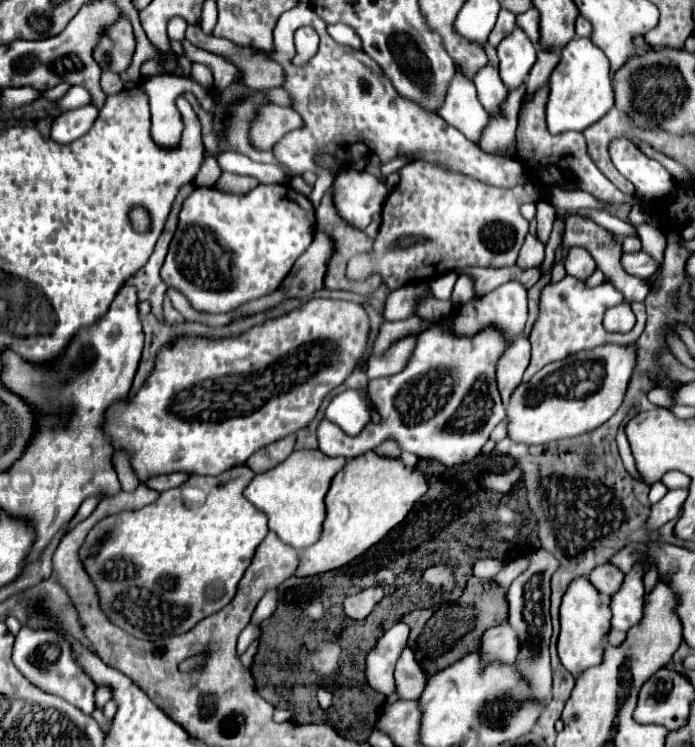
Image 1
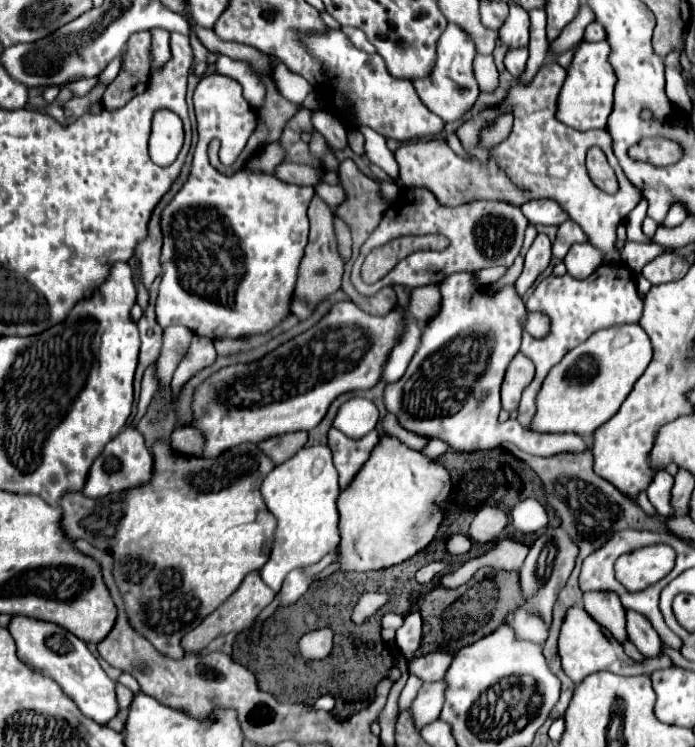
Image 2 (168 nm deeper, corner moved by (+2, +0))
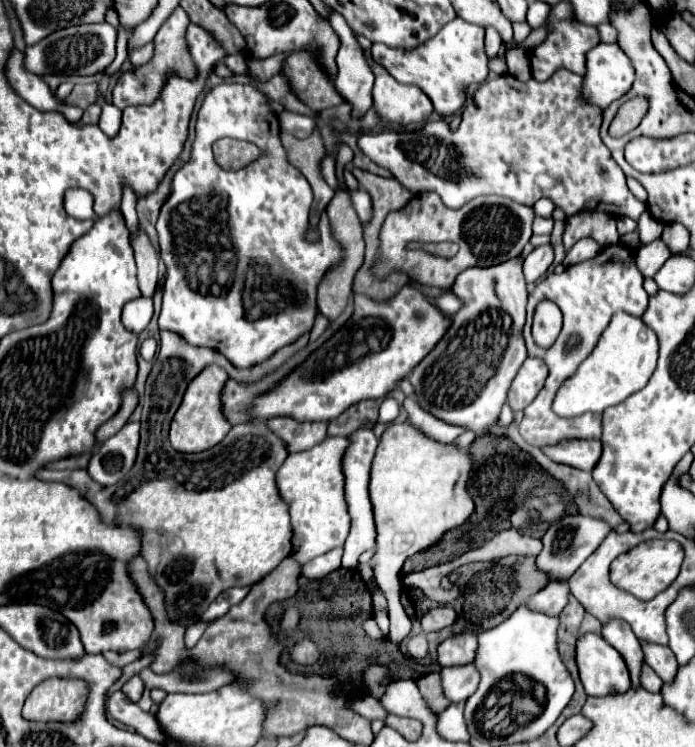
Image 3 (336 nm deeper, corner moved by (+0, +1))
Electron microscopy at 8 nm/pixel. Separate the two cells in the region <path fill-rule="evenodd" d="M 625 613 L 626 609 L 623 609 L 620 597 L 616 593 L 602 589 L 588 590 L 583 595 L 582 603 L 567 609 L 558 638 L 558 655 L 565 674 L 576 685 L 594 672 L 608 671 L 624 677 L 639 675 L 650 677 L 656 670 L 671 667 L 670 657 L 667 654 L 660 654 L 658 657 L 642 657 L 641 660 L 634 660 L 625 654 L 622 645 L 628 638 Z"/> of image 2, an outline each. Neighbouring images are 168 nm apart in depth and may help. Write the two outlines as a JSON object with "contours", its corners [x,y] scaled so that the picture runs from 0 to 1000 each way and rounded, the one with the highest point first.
{"contours":[[[[846,790],[840,794],[837,811],[843,821],[862,833],[865,838],[876,843],[878,850],[892,861],[898,861],[902,853],[899,821],[892,799],[886,794],[869,790]]],[[[830,807],[816,815],[803,855],[803,877],[809,894],[829,917],[855,900],[875,898],[898,906],[919,904],[935,906],[944,897],[965,893],[964,880],[960,876],[950,876],[947,880],[924,880],[922,884],[912,884],[902,878],[896,871],[895,861],[878,850],[876,843],[872,843],[862,833],[855,831],[855,827],[843,821],[837,807]]]]}

